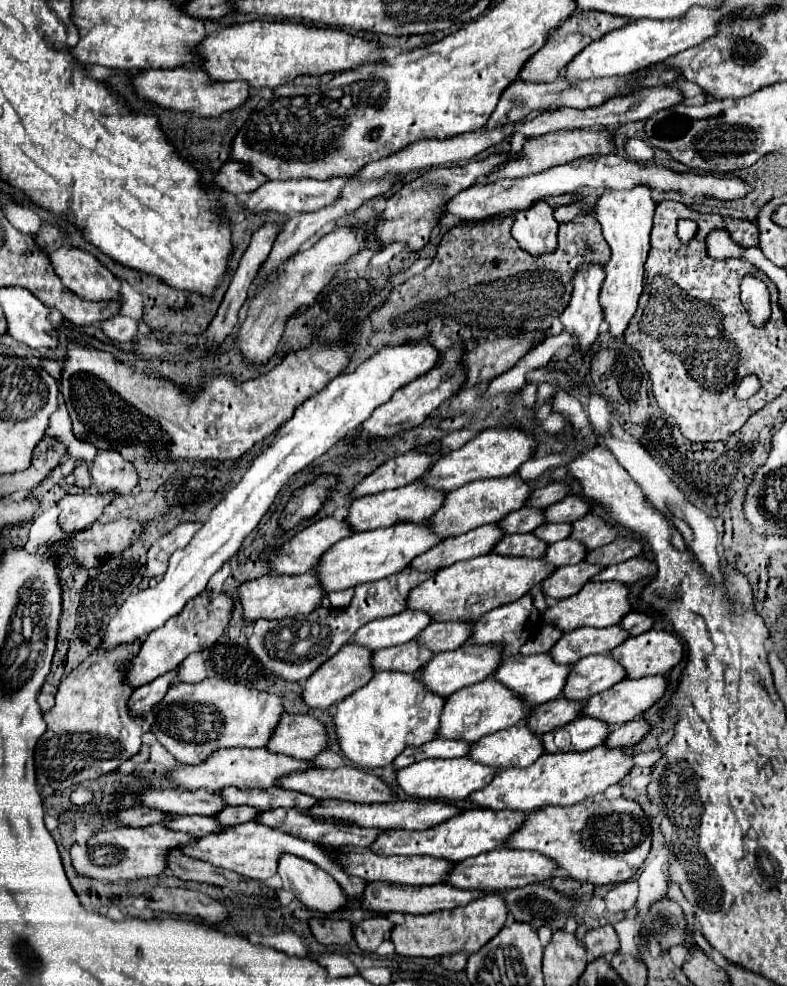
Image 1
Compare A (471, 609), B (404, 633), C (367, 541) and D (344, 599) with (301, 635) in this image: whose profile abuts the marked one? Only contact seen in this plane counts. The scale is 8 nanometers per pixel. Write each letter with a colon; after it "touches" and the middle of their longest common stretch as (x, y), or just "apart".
A: touches (415, 587)
B: touches (376, 619)
C: touches (382, 577)
D: touches (350, 601)

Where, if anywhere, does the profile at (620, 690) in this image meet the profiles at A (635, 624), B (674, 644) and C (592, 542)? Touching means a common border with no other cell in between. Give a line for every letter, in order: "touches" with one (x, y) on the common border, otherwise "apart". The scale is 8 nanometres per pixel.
A: apart
B: touches (646, 676)
C: apart

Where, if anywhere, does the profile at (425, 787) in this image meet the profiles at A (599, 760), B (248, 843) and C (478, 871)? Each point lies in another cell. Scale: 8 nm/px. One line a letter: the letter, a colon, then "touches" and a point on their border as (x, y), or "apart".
A: touches (485, 785)
B: apart
C: apart

